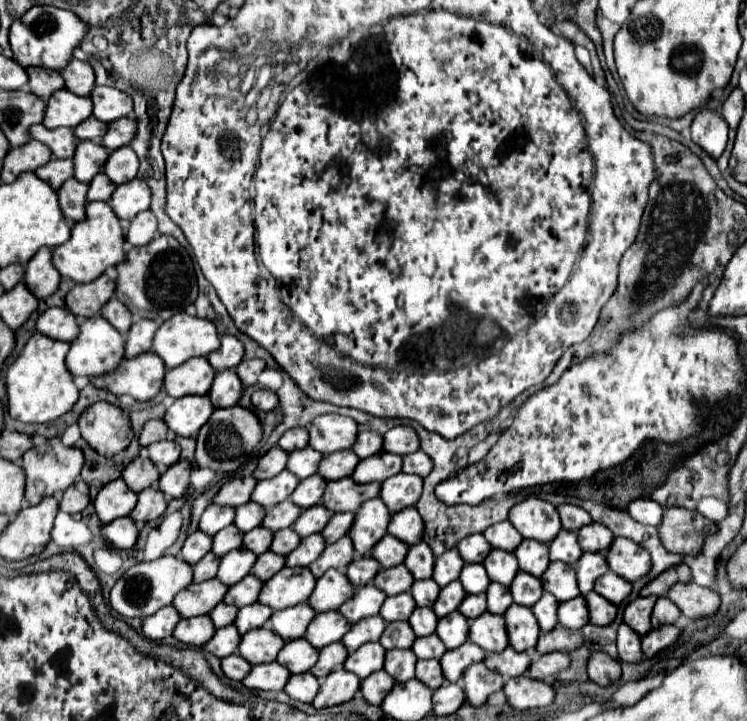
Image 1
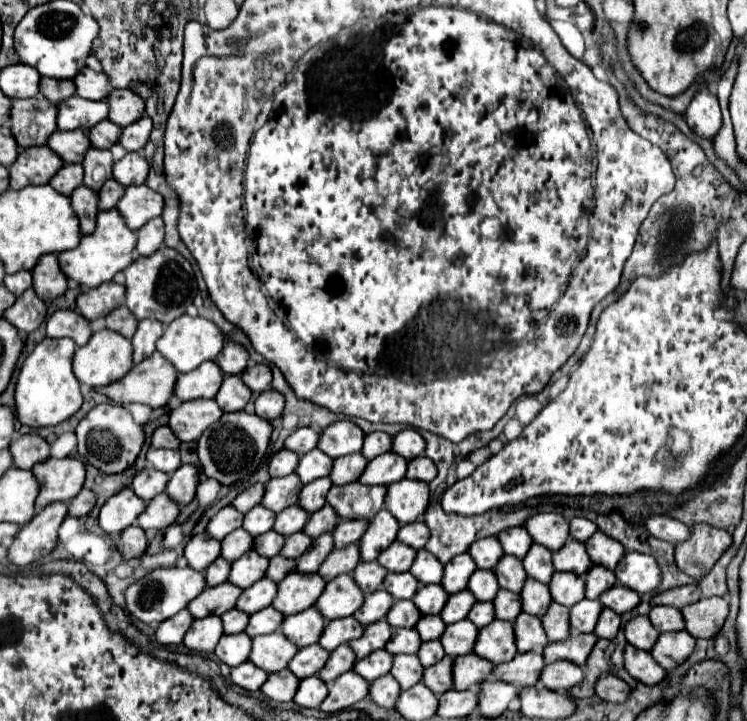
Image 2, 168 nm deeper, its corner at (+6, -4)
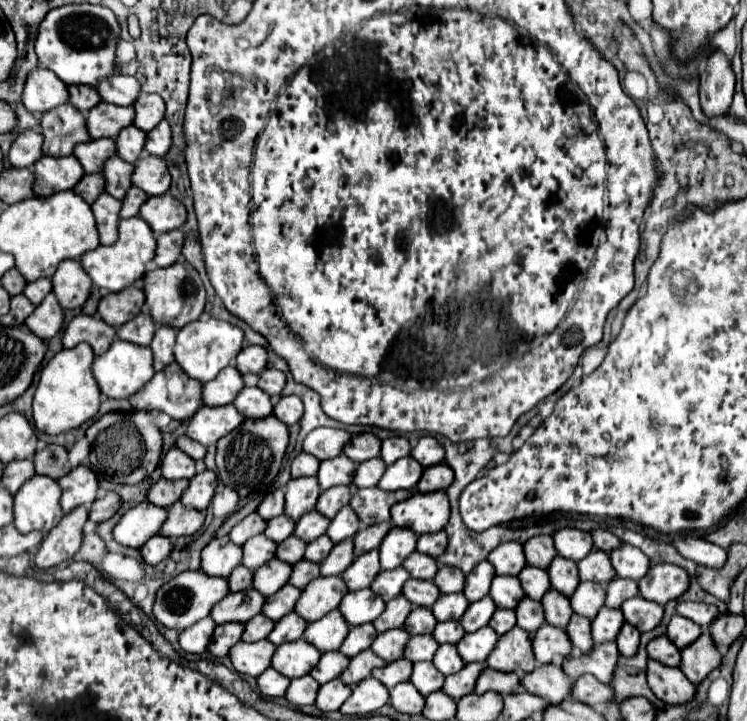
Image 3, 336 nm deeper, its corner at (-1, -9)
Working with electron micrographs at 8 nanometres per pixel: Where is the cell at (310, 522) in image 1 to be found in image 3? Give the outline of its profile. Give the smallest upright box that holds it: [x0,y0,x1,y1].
[328,506,360,542]

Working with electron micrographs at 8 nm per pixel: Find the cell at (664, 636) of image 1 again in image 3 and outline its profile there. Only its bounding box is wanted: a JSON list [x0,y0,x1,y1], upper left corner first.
[680,632,722,684]

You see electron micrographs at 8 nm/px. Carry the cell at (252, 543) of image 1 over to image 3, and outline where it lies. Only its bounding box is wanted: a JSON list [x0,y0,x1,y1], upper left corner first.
[276,536,306,564]

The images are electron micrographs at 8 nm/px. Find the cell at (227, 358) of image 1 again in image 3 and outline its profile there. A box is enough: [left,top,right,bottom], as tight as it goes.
[236,346,268,374]

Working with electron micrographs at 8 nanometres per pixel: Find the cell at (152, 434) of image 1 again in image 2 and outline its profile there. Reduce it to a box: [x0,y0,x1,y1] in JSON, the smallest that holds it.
[151,425,179,449]

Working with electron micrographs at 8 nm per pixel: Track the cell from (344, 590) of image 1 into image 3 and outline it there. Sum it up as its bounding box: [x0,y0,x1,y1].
[340,588,386,626]

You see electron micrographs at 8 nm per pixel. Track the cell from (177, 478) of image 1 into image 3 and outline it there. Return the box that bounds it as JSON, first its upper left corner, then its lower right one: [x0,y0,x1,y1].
[182,470,218,510]

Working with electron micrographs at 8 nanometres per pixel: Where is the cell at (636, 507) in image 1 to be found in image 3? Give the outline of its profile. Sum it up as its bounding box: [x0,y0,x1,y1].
[674,536,728,568]

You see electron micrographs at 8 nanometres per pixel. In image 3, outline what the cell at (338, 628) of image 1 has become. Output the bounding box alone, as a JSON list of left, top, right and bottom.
[340,624,378,658]

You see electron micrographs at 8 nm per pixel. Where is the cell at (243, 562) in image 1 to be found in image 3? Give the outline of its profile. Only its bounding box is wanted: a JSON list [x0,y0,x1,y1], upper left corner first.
[252,558,292,596]

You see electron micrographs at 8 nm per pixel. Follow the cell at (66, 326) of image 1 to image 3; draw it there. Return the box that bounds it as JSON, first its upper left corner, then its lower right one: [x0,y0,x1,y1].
[62,314,116,356]

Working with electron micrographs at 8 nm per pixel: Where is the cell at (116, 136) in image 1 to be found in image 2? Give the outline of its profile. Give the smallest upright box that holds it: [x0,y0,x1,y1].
[117,117,151,151]

